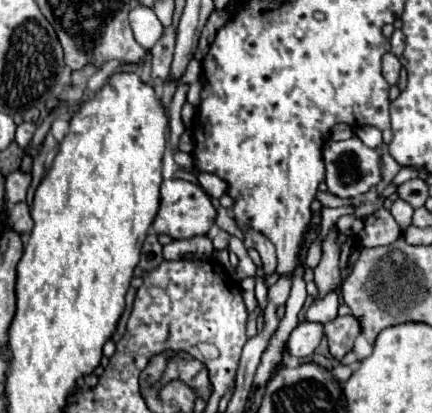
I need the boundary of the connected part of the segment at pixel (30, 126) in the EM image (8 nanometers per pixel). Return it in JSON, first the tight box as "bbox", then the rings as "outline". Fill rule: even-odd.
{"bbox":[16,122,36,148],"outline":[[[24,122],[24,124],[20,124],[18,130],[16,130],[16,142],[18,142],[22,148],[26,148],[28,142],[32,140],[32,136],[34,136],[34,130],[36,130],[36,124],[34,124],[34,122]]]}

